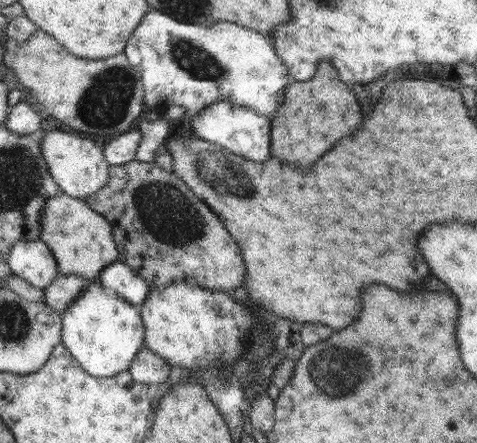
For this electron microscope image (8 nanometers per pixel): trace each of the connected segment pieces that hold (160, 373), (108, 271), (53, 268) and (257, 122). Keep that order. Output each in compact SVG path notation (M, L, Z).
M140 348L136 358L132 360L128 372L134 380L144 384L164 384L170 376L171 364L166 359L158 356L150 349Z
M117 261L106 266L98 280L102 287L114 293L120 299L133 304L139 311L140 306L149 298L149 284L130 266L122 262Z
M42 239L14 244L7 265L15 276L38 289L46 289L60 277L56 258Z
M226 100L210 104L206 110L202 110L196 118L186 116L182 130L194 134L202 140L213 143L215 147L226 149L236 156L242 156L252 162L266 162L270 160L270 119L267 116L260 116L251 108L238 106Z

